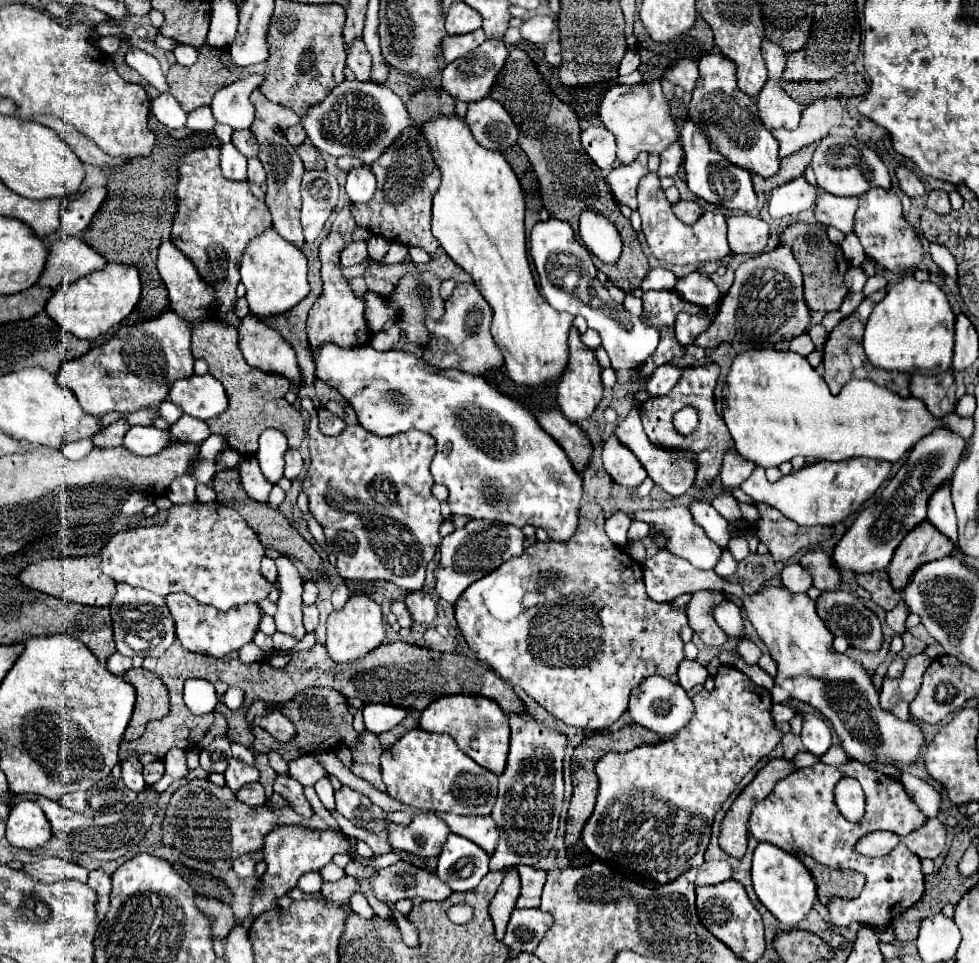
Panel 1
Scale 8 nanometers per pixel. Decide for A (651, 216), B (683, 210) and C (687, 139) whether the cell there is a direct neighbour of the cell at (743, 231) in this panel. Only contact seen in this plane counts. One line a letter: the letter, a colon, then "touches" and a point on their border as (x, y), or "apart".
A: touches (726, 233)
B: apart
C: touches (742, 212)

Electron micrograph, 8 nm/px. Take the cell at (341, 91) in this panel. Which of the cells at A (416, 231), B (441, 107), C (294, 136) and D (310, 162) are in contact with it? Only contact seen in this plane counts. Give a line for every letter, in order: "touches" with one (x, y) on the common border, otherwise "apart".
A: touches (389, 145)
B: touches (407, 111)
C: touches (305, 130)
D: touches (314, 146)

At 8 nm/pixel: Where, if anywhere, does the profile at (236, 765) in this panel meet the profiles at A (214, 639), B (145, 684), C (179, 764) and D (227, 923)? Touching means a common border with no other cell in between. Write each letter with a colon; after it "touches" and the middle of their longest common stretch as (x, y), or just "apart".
A: apart
B: apart
C: apart
D: apart

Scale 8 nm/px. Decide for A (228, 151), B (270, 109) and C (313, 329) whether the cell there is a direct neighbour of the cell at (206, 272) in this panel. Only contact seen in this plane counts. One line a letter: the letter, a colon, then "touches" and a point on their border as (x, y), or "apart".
A: touches (222, 172)
B: touches (269, 212)
C: apart

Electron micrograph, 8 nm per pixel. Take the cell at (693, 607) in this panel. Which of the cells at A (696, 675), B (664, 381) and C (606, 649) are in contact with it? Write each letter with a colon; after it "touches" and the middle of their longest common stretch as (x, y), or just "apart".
A: apart
B: apart
C: touches (686, 615)

